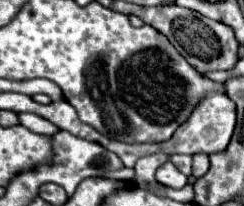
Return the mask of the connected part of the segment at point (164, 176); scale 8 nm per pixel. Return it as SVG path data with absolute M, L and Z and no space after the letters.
M166 162L163 166L160 166L155 177L160 184L171 188L183 188L188 182L188 178L171 162Z

